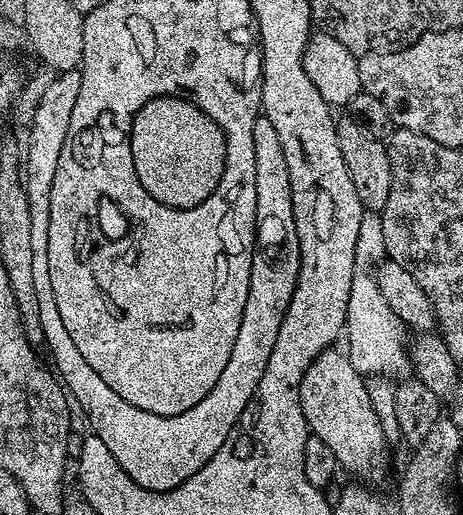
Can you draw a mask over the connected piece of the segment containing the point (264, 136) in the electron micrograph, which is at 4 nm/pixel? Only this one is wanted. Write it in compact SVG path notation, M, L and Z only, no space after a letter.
M63 70L47 84L30 122L30 143L24 146L24 181L32 212L32 280L36 283L36 301L40 303L40 328L44 328L46 346L54 357L53 369L57 377L76 406L78 401L79 408L86 413L89 429L100 436L108 452L116 456L116 464L120 464L120 468L124 468L124 472L144 488L171 490L200 472L200 468L220 452L220 444L228 440L228 432L232 432L236 420L240 420L248 400L252 400L256 392L256 384L260 384L260 376L264 376L268 356L276 344L284 312L288 312L288 304L296 288L300 244L292 212L290 177L284 164L284 147L280 145L280 136L272 120L259 116L256 128L252 128L252 144L256 144L256 232L248 300L244 304L240 332L236 332L236 344L232 344L232 356L228 356L228 364L220 380L216 380L216 388L212 388L196 408L188 408L188 412L180 412L176 416L144 412L144 408L128 404L124 396L116 396L116 392L107 388L100 376L92 372L92 364L80 356L72 336L68 336L68 328L64 328L64 320L60 320L56 296L52 296L52 284L48 280L48 216L52 180L56 180L56 164L60 164L60 148L64 144L64 136L68 136L68 120L72 120L72 108L76 105L81 79L78 70Z

